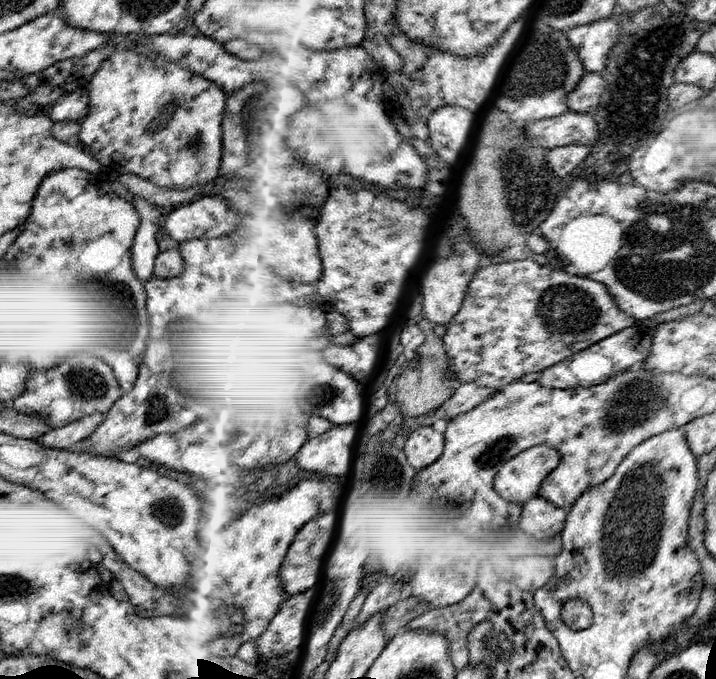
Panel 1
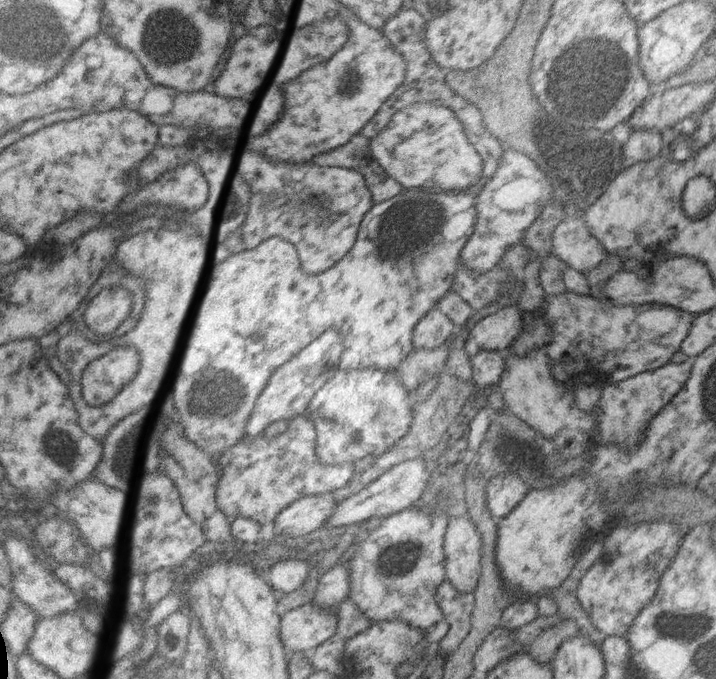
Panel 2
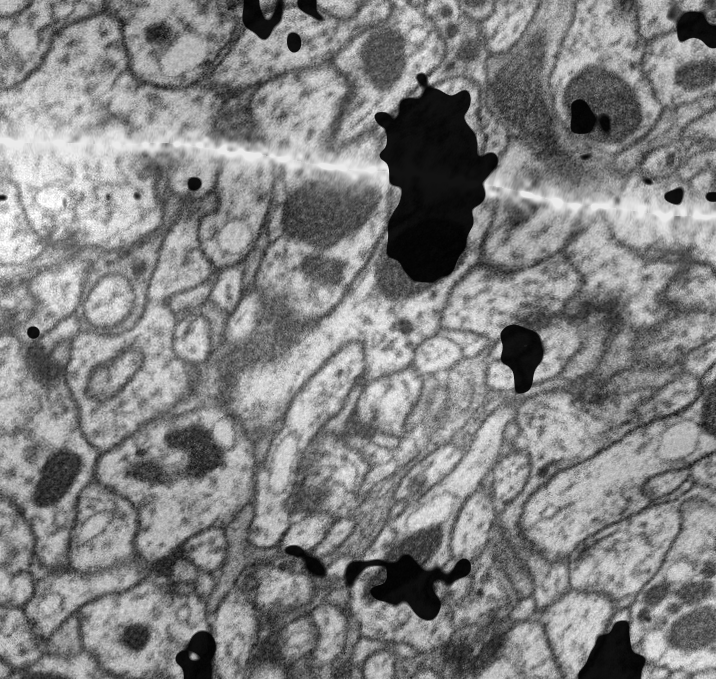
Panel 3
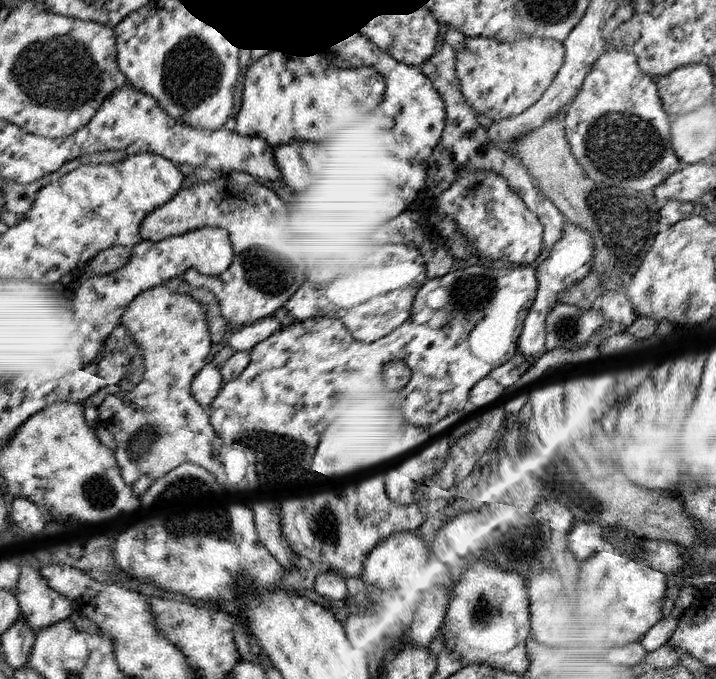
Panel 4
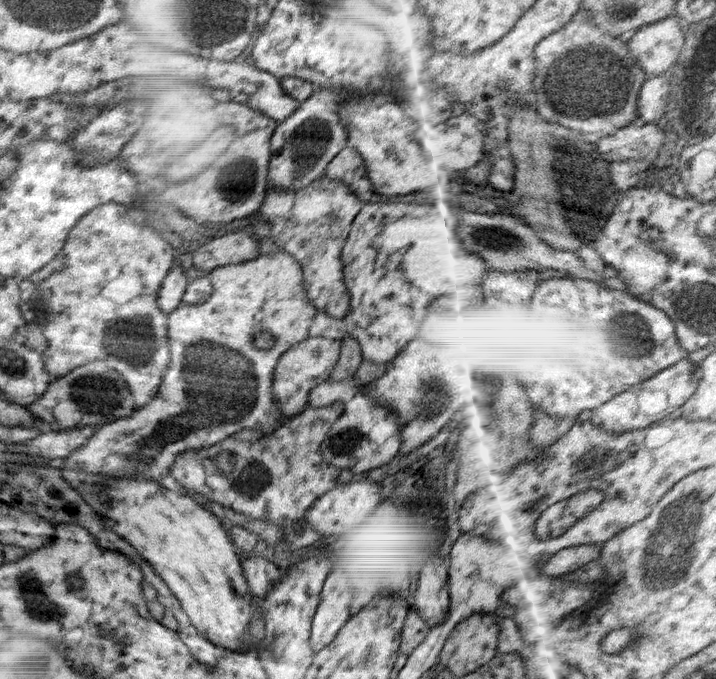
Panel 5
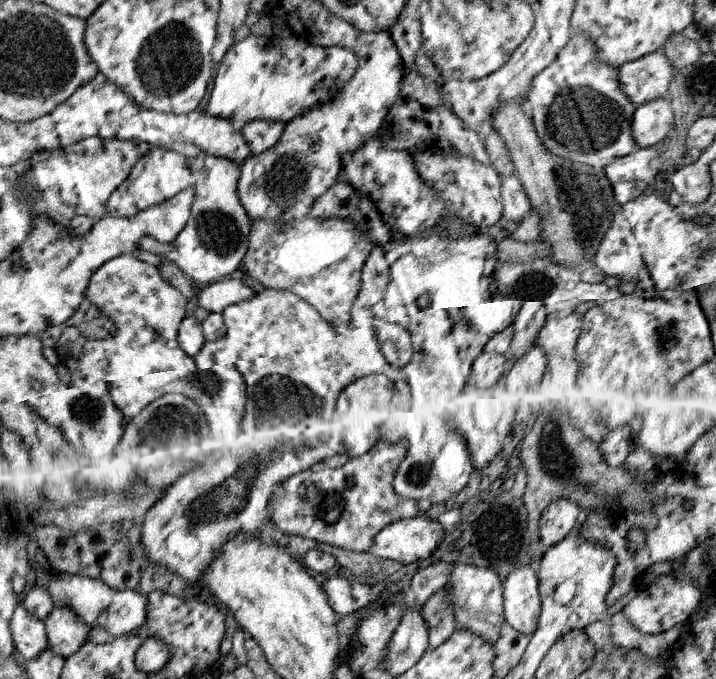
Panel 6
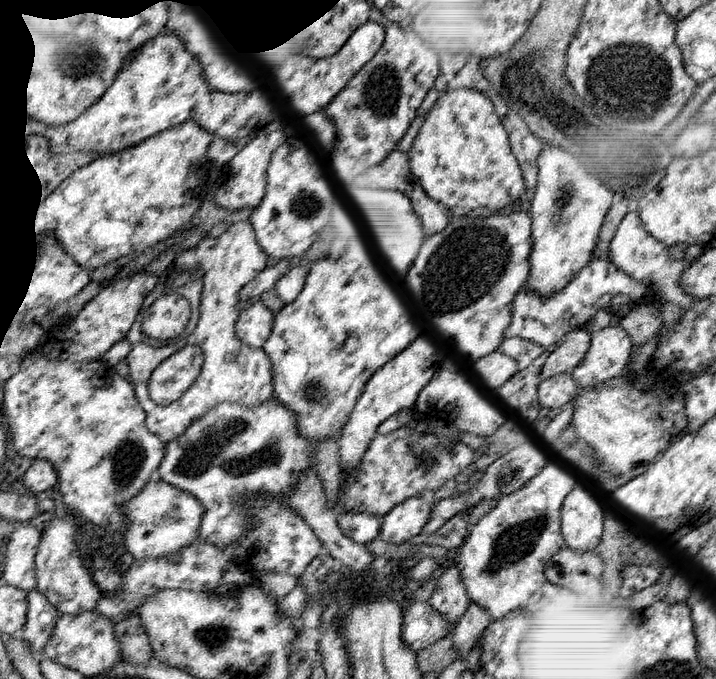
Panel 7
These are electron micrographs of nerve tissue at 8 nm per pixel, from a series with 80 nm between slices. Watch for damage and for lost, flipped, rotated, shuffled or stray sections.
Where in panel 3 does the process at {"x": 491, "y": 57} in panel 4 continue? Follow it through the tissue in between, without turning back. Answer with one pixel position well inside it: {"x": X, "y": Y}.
{"x": 513, "y": 15}

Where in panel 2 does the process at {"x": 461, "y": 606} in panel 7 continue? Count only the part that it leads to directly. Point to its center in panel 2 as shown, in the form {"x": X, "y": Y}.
{"x": 334, "y": 586}

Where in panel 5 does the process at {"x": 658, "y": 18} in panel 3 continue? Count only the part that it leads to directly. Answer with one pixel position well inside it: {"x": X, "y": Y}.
{"x": 657, "y": 47}

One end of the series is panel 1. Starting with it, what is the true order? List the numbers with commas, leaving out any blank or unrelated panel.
1, 5, 6, 4, 2, 7, 3

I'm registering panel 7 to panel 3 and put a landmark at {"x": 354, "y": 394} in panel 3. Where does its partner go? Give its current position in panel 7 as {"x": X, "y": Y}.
{"x": 429, "y": 377}

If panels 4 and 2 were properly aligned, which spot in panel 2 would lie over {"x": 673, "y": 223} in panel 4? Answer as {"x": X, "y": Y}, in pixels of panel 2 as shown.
{"x": 632, "y": 169}

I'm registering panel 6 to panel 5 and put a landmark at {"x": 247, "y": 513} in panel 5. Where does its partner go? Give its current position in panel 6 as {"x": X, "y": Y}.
{"x": 325, "y": 538}

